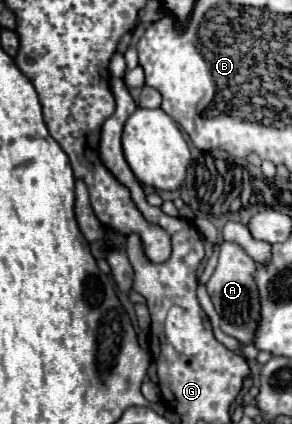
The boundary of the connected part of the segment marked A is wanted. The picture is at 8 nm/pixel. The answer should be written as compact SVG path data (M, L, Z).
M223 242L219 248L219 262L213 272L213 276L207 282L207 292L211 296L211 302L221 316L221 330L239 342L251 344L255 334L255 324L259 320L259 292L253 282L253 272L257 264L237 246L231 242Z

